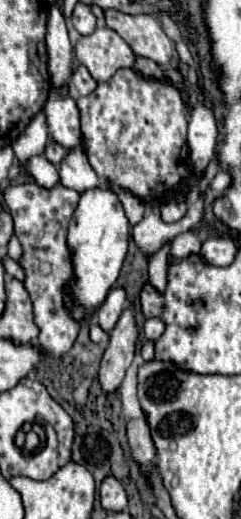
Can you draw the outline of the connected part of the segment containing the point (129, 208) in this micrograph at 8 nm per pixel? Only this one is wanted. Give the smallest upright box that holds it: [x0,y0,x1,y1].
[118,191,144,225]

